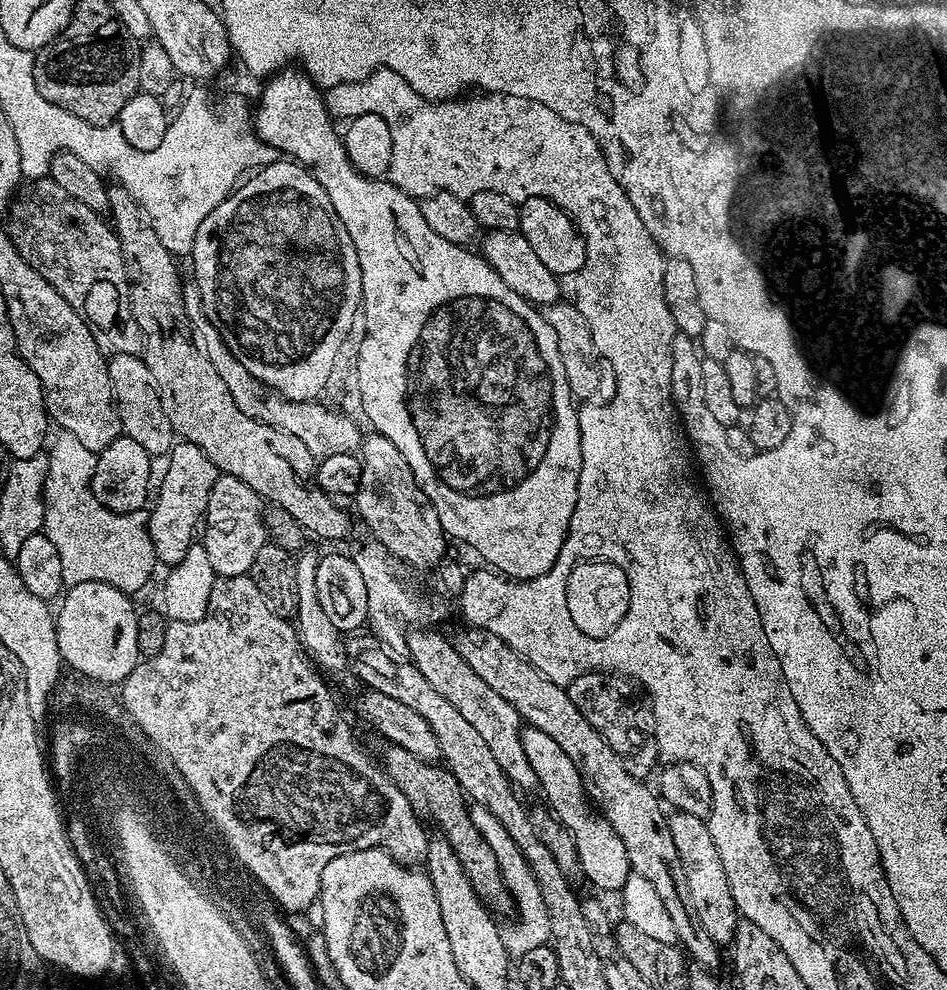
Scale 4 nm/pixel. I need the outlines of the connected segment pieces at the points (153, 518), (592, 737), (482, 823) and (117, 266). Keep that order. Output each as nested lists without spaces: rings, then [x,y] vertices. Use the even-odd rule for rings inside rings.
[[[180,442],[173,447],[172,451],[166,457],[168,465],[164,468],[164,477],[160,480],[160,493],[155,493],[154,499],[151,501],[150,509],[147,513],[148,518],[148,533],[150,534],[150,542],[154,546],[154,554],[157,561],[161,565],[173,566],[182,561],[186,555],[186,550],[190,550],[194,543],[192,531],[197,531],[198,525],[201,523],[206,506],[210,502],[210,490],[212,489],[211,483],[205,484],[192,484],[192,456],[194,452],[187,443]]]
[[[468,626],[465,629],[465,632],[451,633],[450,639],[458,654],[462,654],[466,666],[470,666],[470,670],[474,670],[474,674],[478,674],[478,678],[490,686],[490,690],[502,694],[502,698],[506,698],[506,702],[518,710],[525,725],[542,730],[542,734],[554,738],[554,742],[562,746],[570,762],[574,762],[584,783],[584,792],[596,811],[606,818],[606,822],[610,822],[610,826],[614,826],[614,834],[622,838],[632,872],[646,878],[654,886],[655,893],[662,898],[677,930],[679,947],[691,959],[693,956],[699,967],[716,970],[722,948],[714,942],[714,938],[710,938],[710,934],[706,934],[706,926],[698,922],[694,902],[690,902],[682,858],[678,858],[678,846],[674,846],[666,808],[659,795],[653,789],[651,792],[645,781],[634,778],[634,774],[622,766],[622,758],[610,750],[606,738],[602,738],[602,734],[598,734],[598,730],[594,730],[594,726],[582,718],[582,710],[570,702],[565,685],[550,682],[550,678],[540,673],[525,656],[519,656],[510,645],[502,642],[502,638],[482,628]]]
[[[473,807],[471,814],[478,834],[482,834],[486,846],[490,846],[490,850],[494,852],[496,865],[502,874],[504,885],[508,887],[508,893],[512,896],[514,912],[520,915],[520,929],[517,932],[504,930],[500,934],[502,946],[506,948],[506,954],[513,961],[518,961],[522,958],[522,954],[527,954],[529,950],[534,950],[536,947],[551,941],[552,931],[550,930],[550,918],[546,910],[546,902],[542,902],[542,894],[538,890],[538,882],[534,880],[534,874],[526,862],[522,850],[514,844],[514,838],[510,838],[509,832],[506,831],[506,826],[502,826],[502,822],[498,822],[498,818],[494,818],[494,814],[490,814],[490,810],[485,808]]]
[[[51,178],[35,181],[28,193],[17,195],[10,205],[10,215],[6,221],[9,236],[14,246],[74,306],[74,310],[90,326],[90,334],[94,334],[94,342],[98,342],[101,352],[109,357],[114,354],[134,354],[140,356],[144,351],[144,343],[138,330],[138,322],[134,322],[134,314],[128,297],[128,275],[122,258],[122,246],[118,242],[115,231],[109,221],[101,213],[90,210],[78,198],[74,198],[66,188],[58,186]]]

